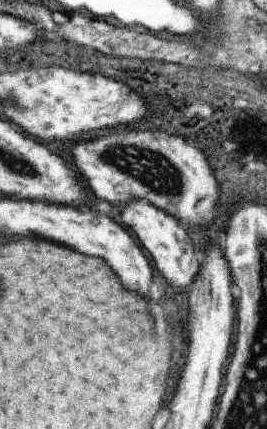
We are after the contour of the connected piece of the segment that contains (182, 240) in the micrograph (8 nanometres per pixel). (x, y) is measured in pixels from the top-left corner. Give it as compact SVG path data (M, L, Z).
M129 199L119 214L123 224L131 228L131 232L135 234L137 242L147 250L147 254L151 256L161 276L169 280L171 286L187 290L199 268L199 255L187 236L187 232L179 225L179 221L143 199Z

